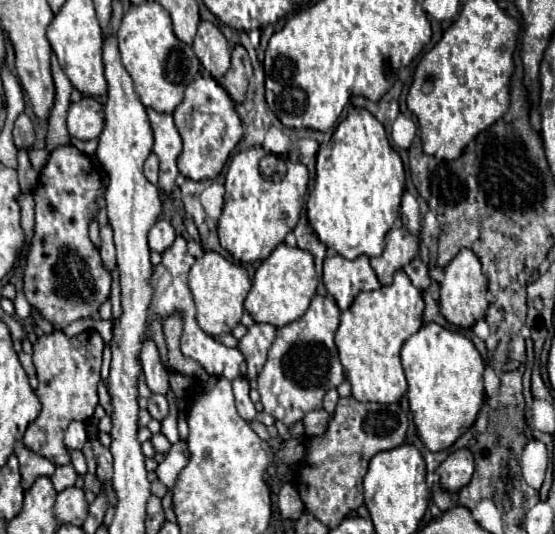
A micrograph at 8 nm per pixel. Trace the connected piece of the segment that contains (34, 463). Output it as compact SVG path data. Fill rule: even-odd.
M27 447L19 449L19 451L17 451L17 457L19 457L19 465L21 465L21 477L23 477L21 485L23 485L25 491L33 485L33 481L35 481L37 477L41 477L41 475L51 477L51 475L55 473L55 465L53 465L49 459L33 453L33 451L27 449Z

